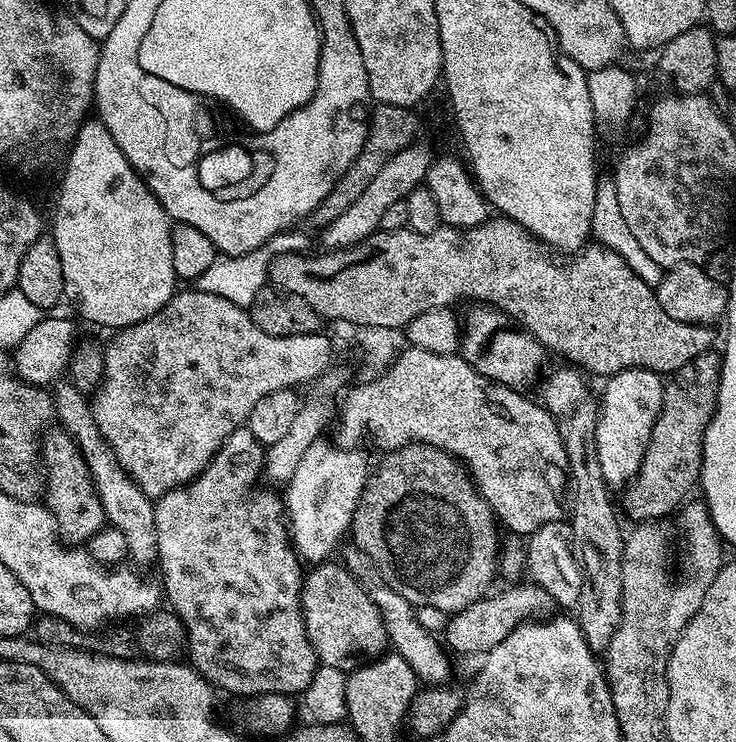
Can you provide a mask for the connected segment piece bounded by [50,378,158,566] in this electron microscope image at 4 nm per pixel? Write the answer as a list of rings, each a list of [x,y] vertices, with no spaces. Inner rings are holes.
[[[60,378],[51,385],[52,401],[54,403],[55,419],[76,443],[76,448],[84,456],[88,467],[88,476],[96,487],[98,498],[104,507],[105,521],[111,527],[122,530],[126,537],[128,560],[133,565],[157,563],[158,554],[158,526],[154,526],[154,510],[156,509],[153,497],[148,496],[134,482],[134,478],[125,468],[116,461],[114,450],[100,433],[100,427],[94,422],[92,405],[85,393],[79,392],[72,384],[71,379]]]

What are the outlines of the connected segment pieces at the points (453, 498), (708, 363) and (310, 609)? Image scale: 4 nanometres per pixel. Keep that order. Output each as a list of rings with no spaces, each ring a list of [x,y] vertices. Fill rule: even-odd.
[[[407,444],[405,448],[398,448],[395,452],[389,452],[383,457],[384,461],[380,465],[375,465],[374,471],[369,475],[366,486],[360,495],[360,501],[356,507],[356,512],[352,515],[352,527],[350,536],[355,547],[359,548],[365,556],[368,557],[371,567],[376,567],[379,579],[390,590],[394,590],[398,594],[402,594],[402,598],[406,598],[406,602],[410,602],[414,606],[433,607],[436,610],[444,611],[449,614],[455,614],[468,608],[474,602],[484,599],[489,595],[492,579],[498,576],[498,557],[502,545],[502,537],[496,533],[498,529],[498,521],[492,508],[482,498],[482,494],[476,485],[472,483],[472,477],[467,475],[459,460],[455,459],[448,452],[438,450],[429,444]]]
[[[719,351],[703,352],[698,354],[698,358],[690,358],[686,366],[667,377],[662,410],[658,414],[658,422],[654,422],[642,466],[622,492],[622,512],[623,515],[625,512],[632,522],[663,521],[663,516],[670,515],[672,511],[673,515],[691,497],[688,495],[692,488],[694,492],[699,485],[704,431],[710,418],[716,413],[720,358]]]
[[[325,562],[315,565],[305,575],[300,605],[306,634],[316,651],[316,659],[326,667],[348,670],[353,667],[352,656],[375,658],[385,655],[389,647],[386,626],[378,606],[370,598],[368,588],[360,585],[355,575],[343,563]]]

